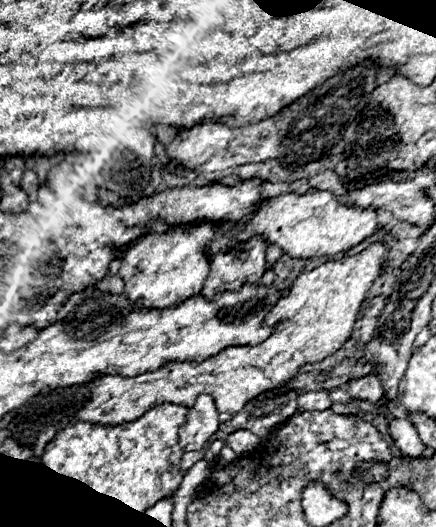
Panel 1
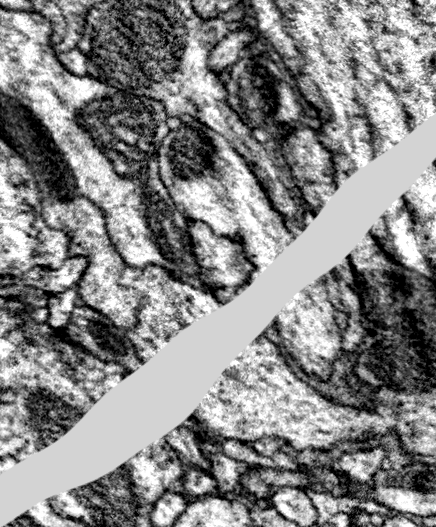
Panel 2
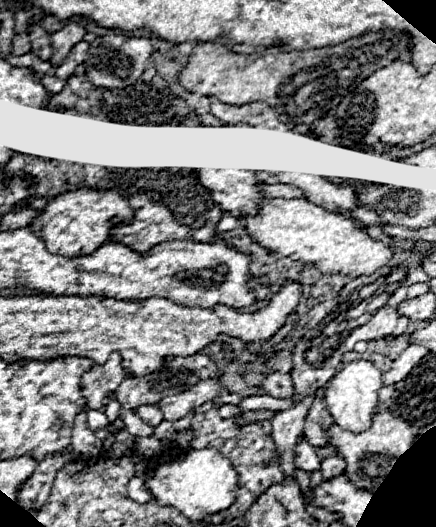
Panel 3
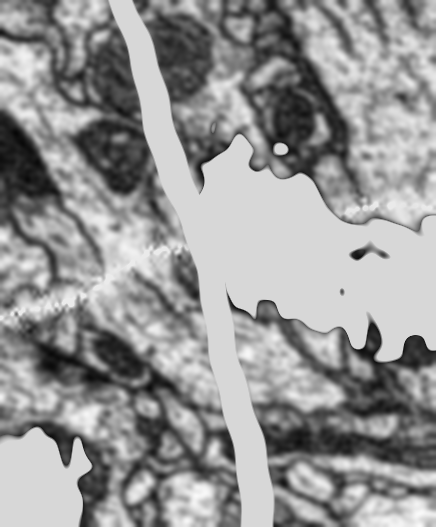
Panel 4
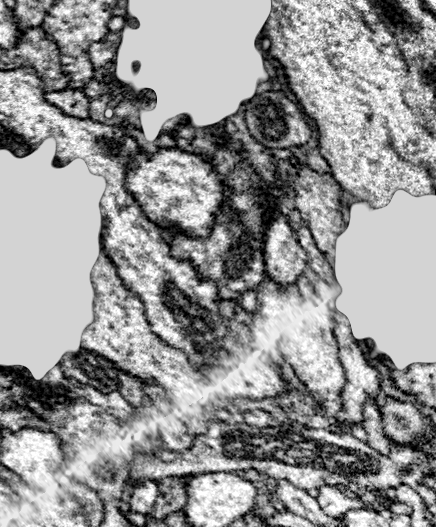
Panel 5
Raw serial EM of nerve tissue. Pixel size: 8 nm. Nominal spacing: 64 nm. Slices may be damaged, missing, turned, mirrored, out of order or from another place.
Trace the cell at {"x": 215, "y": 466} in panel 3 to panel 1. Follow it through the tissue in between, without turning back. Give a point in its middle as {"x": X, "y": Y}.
{"x": 320, "y": 508}

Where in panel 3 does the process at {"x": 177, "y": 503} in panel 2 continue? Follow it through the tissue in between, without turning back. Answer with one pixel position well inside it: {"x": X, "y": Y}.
{"x": 306, "y": 457}

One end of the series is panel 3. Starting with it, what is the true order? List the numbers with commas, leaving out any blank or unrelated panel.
3, 5, 1, 4, 2

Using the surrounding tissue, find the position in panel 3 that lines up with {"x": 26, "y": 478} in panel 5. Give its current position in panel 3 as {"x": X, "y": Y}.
{"x": 216, "y": 507}

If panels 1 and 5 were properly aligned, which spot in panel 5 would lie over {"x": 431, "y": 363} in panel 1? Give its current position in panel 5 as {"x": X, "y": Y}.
{"x": 227, "y": 494}

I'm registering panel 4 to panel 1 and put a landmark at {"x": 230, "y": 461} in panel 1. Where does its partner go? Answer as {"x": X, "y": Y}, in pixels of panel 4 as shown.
{"x": 35, "y": 341}

